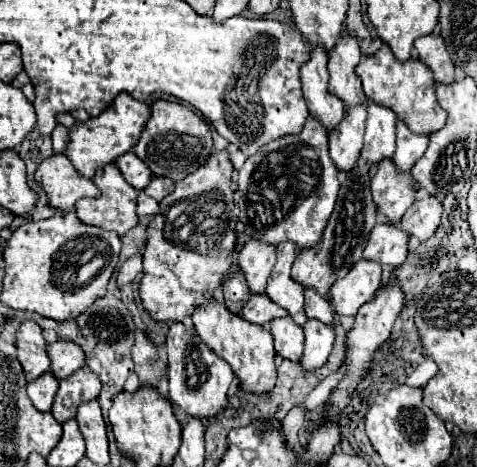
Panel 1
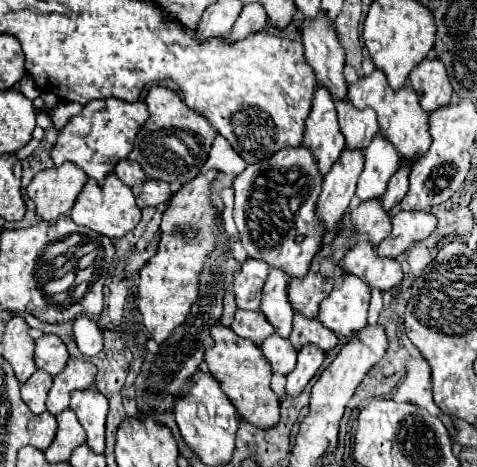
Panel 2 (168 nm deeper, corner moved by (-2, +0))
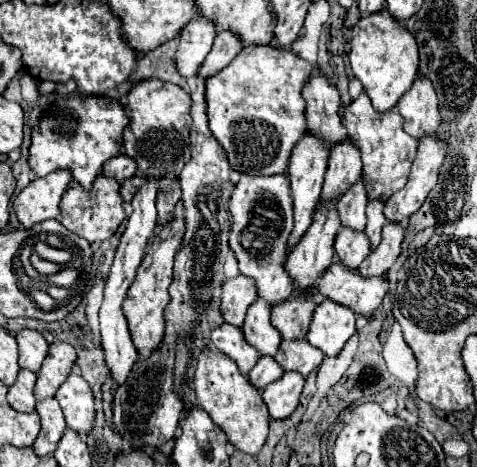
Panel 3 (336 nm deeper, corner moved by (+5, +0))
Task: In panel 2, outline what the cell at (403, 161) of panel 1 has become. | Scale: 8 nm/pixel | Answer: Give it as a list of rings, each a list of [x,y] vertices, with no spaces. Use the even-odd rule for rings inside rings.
[[[401,165],[399,171],[389,179],[389,185],[387,185],[387,191],[383,193],[381,197],[381,205],[385,209],[387,215],[391,215],[391,209],[403,199],[403,195],[407,193],[407,187],[409,187],[409,171],[411,167],[409,165]]]

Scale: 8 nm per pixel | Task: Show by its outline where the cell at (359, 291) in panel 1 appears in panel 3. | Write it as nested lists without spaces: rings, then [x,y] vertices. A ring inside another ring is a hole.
[[[324,299],[314,315],[308,329],[308,343],[322,349],[324,355],[334,357],[342,351],[344,343],[354,335],[356,315],[346,305],[336,305],[336,301]]]

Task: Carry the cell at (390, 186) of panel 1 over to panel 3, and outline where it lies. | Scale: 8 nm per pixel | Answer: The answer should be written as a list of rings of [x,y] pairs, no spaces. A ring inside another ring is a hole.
[[[340,229],[336,235],[336,259],[344,261],[350,269],[358,269],[358,265],[368,257],[370,253],[370,241],[364,231],[356,233],[356,229]]]

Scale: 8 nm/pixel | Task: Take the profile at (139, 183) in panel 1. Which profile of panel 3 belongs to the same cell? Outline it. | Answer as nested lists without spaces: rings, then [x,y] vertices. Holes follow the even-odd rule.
[[[118,155],[118,157],[114,157],[114,159],[104,163],[102,175],[122,183],[122,181],[126,181],[126,179],[136,175],[136,163],[130,157],[126,157],[126,155]]]

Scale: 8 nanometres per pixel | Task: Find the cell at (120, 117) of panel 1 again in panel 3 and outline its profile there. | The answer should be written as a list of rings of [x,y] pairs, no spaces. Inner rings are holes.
[[[70,95],[64,101],[48,105],[46,113],[42,113],[38,127],[32,133],[28,163],[38,177],[46,177],[56,169],[70,169],[74,181],[90,191],[104,161],[120,155],[122,133],[128,127],[128,121],[124,105],[116,99]]]

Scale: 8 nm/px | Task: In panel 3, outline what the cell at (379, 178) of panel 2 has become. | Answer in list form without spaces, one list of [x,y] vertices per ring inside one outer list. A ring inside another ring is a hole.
[[[360,179],[338,201],[338,213],[340,213],[342,225],[352,227],[356,231],[364,229],[364,225],[366,225],[366,205],[368,205],[368,195],[366,195],[366,189],[364,189],[364,181]]]

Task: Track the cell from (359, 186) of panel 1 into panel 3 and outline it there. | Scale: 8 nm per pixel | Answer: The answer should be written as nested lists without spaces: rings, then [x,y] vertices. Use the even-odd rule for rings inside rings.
[[[314,291],[304,293],[304,297],[296,297],[294,293],[288,301],[272,307],[272,325],[282,333],[282,339],[302,339],[308,333],[312,313],[318,305]]]

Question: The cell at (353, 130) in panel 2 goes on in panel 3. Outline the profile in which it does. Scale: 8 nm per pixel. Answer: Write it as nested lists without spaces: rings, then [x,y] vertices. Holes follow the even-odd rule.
[[[348,139],[336,143],[330,151],[330,163],[320,199],[332,199],[342,195],[360,177],[362,177],[360,149],[356,149],[356,145],[352,145],[352,141]]]

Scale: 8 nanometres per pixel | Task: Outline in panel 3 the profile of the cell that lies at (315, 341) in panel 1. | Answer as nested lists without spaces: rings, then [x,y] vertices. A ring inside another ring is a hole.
[[[284,373],[278,381],[264,387],[264,401],[268,405],[272,419],[290,417],[298,405],[300,393],[304,387],[304,377],[300,373]]]

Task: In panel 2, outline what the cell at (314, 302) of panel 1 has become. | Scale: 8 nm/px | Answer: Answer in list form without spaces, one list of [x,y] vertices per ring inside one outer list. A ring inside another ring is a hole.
[[[299,313],[293,317],[293,331],[289,337],[295,351],[301,351],[305,345],[315,345],[319,351],[329,353],[333,347],[339,345],[339,339],[333,333],[327,333],[319,321],[307,321],[305,317],[299,317]]]

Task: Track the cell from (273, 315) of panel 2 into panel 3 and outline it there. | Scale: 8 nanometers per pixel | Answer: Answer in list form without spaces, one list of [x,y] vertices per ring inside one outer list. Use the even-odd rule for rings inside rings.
[[[258,297],[248,307],[246,321],[242,325],[246,341],[250,341],[260,351],[260,355],[274,355],[282,341],[280,333],[276,333],[276,329],[270,325],[270,309],[272,305],[268,305],[268,301],[260,301]]]

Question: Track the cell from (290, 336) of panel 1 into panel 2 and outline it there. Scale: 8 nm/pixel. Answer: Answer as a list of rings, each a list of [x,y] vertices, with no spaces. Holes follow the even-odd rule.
[[[267,337],[267,341],[263,341],[261,345],[263,357],[267,359],[267,363],[271,365],[273,373],[281,373],[287,375],[293,371],[295,363],[297,363],[297,353],[295,349],[291,349],[289,341],[283,341],[283,337]]]

